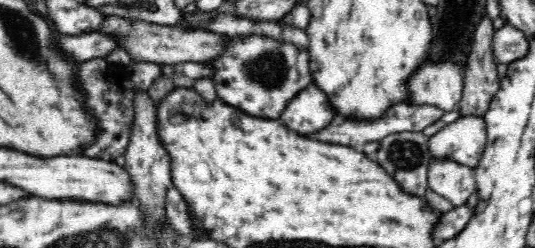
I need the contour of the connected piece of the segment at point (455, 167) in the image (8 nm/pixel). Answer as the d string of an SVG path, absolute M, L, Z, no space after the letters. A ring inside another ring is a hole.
M431 159L427 182L428 187L448 199L454 208L467 205L468 197L476 192L475 168L449 159Z

